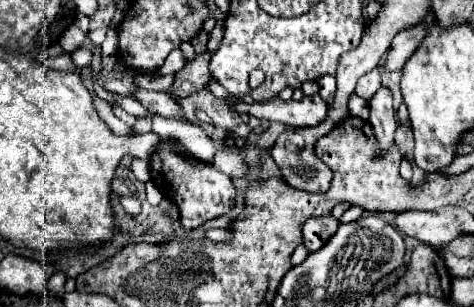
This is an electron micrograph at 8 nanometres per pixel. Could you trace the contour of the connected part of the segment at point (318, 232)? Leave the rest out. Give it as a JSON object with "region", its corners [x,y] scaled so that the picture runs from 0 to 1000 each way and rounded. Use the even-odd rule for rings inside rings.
{"region":[[[652,713],[639,733],[639,798],[648,811],[648,824],[673,818],[711,752],[719,726],[715,720],[698,720],[698,713]]]}

